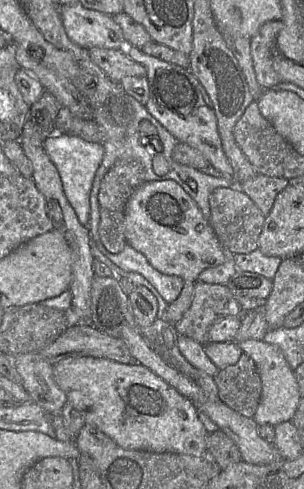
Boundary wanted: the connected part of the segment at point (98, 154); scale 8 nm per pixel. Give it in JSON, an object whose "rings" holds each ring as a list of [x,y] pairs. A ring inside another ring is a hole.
{"rings":[[[53,132],[45,139],[44,148],[59,172],[69,203],[74,208],[80,223],[89,230],[90,192],[96,171],[104,156],[103,145],[77,136]]]}

